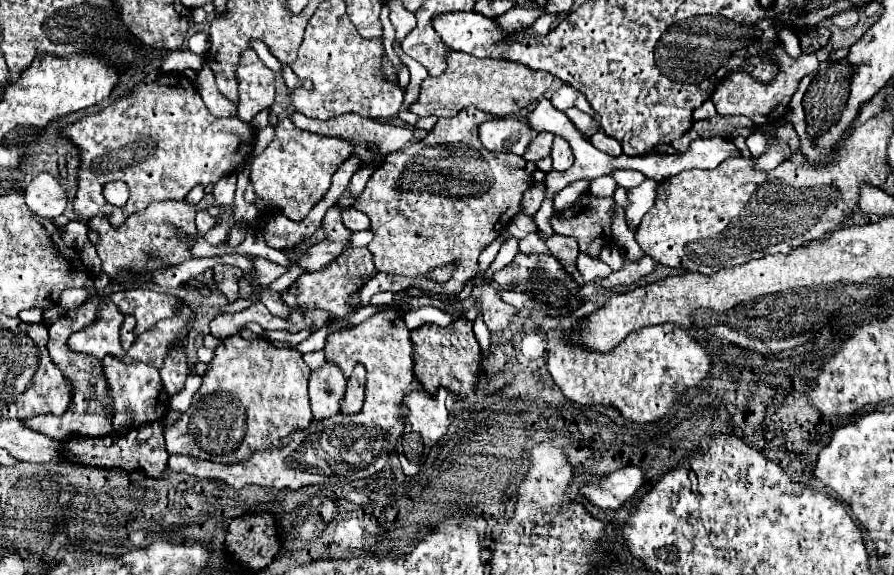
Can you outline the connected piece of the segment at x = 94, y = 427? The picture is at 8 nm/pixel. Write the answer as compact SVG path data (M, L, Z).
M95 297L93 301L81 305L79 309L67 311L57 323L49 325L49 355L53 359L53 363L63 371L63 375L71 381L71 385L75 387L75 397L73 403L69 405L67 413L61 417L55 415L41 415L41 417L33 417L29 421L25 421L33 431L39 431L47 437L53 439L67 439L67 437L103 437L103 435L113 435L113 427L109 421L109 413L111 413L111 399L109 399L109 391L107 391L107 383L105 377L101 373L101 361L97 361L97 357L85 357L83 353L73 353L71 349L67 349L65 341L69 337L69 333L75 333L77 329L89 325L95 321L97 317L97 301L99 297Z

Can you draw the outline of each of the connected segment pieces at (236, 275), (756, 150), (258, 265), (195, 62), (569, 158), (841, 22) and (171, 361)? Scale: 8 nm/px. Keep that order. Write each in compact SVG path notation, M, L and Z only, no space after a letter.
M217 265L217 267L213 267L213 273L215 273L217 289L229 299L229 303L237 301L239 299L237 283L241 279L241 269L231 267L231 265Z
M757 129L753 135L747 137L747 149L751 151L751 157L761 157L765 153L765 147L769 145L767 137L761 133L761 129Z
M255 257L255 277L257 277L257 283L259 285L269 285L275 279L279 279L283 273L287 273L285 267L281 267L277 263L271 263L267 259Z
M191 51L169 53L169 55L163 57L161 69L163 71L169 71L169 73L183 73L185 69L199 71L199 69L203 69L203 57L201 55L195 55Z
M555 137L551 159L553 159L553 169L555 171L567 171L573 165L575 157L573 157L573 151L571 151L569 143L565 143L565 139Z
M849 9L832 17L833 24L842 30L853 27L858 20L859 16L856 9Z
M185 347L173 349L169 357L165 359L165 365L161 367L161 381L167 391L167 395L175 395L183 389L185 379L187 379L187 363L185 363Z

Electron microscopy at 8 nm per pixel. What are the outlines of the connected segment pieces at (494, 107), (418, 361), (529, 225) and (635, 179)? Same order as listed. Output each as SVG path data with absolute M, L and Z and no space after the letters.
M451 51L447 57L447 71L439 77L427 77L423 81L419 101L409 109L417 117L455 117L461 109L475 105L477 109L485 109L495 117L507 117L517 115L531 103L541 101L543 95L551 89L551 83L553 75L545 71L531 71L511 61L477 59L473 55Z
M457 319L449 327L437 325L421 325L411 331L413 347L415 347L415 377L421 381L423 389L431 395L439 391L439 387L449 389L459 401L467 399L475 393L479 367L481 367L481 349L473 335L471 321Z
M522 211L517 213L517 215L511 219L511 223L509 223L507 229L509 229L517 239L523 239L527 233L537 233L534 219L525 215Z
M617 169L611 173L611 177L617 181L617 185L621 185L625 189L633 189L633 187L641 185L641 181L645 181L643 173L637 173L631 169Z

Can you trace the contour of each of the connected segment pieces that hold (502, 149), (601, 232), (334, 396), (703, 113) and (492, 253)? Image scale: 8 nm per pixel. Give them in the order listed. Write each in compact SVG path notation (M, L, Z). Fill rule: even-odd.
M493 119L479 125L479 141L491 153L523 155L533 137L533 129L519 119Z
M587 191L571 207L567 207L563 211L555 211L549 223L551 223L551 227L553 227L553 231L557 235L567 235L567 237L577 239L581 253L585 253L585 255L589 255L593 259L599 259L601 249L605 245L613 243L613 235L611 235L613 215L615 215L615 201L613 201L613 197L595 197L595 195L591 195Z
M325 365L311 373L309 397L313 399L313 419L325 419L339 411L345 395L345 377L333 365Z
M709 99L709 101L705 101L699 109L695 109L693 111L693 119L695 121L701 121L701 119L711 119L711 117L715 117L717 113L715 113L715 105L713 105L713 101Z
M503 233L503 235L497 237L485 251L481 251L481 255L479 255L479 275L483 275L483 273L489 269L489 265L491 265L493 259L497 257L499 247L501 247L507 239L511 239L511 235L509 235L509 233Z

